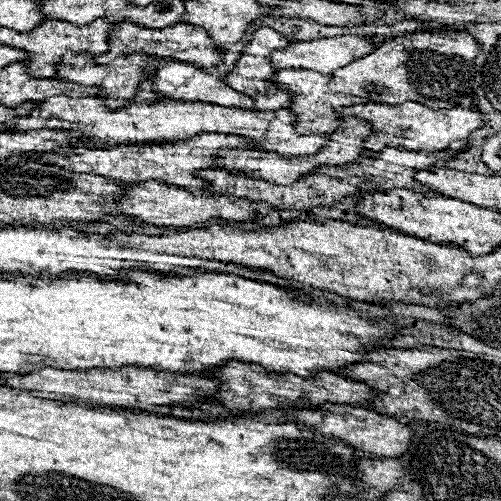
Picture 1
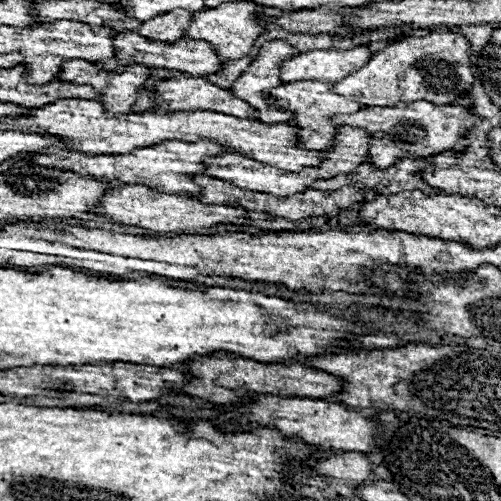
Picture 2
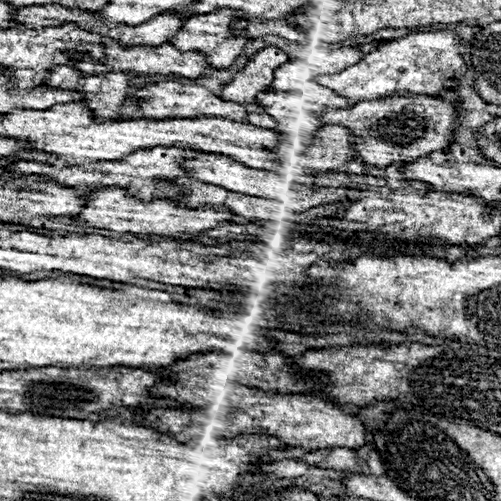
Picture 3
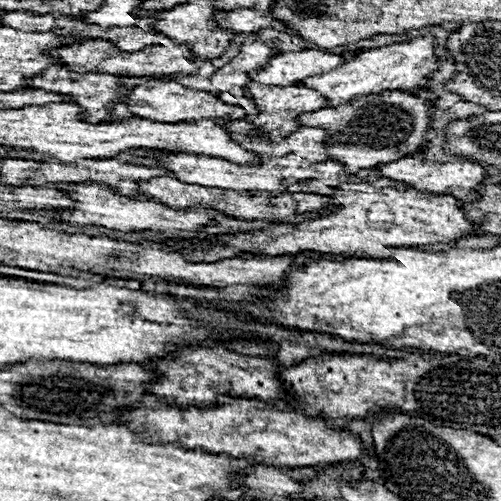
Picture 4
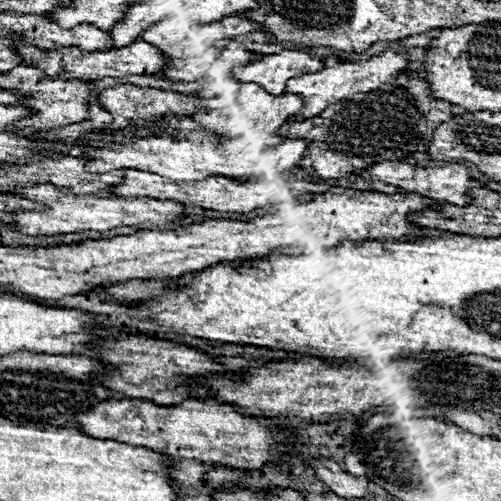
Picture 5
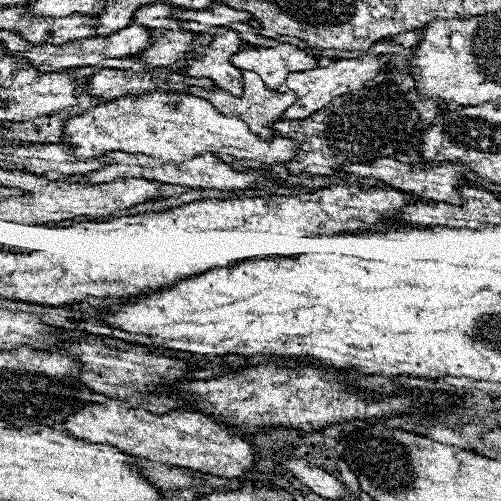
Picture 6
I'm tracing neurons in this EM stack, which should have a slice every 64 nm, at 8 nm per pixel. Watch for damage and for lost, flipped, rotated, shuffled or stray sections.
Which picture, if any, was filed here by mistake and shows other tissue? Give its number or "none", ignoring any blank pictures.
none

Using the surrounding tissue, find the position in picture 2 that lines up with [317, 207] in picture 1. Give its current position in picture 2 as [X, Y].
[332, 218]

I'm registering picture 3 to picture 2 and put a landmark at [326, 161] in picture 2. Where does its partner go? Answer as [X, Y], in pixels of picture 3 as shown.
[327, 156]

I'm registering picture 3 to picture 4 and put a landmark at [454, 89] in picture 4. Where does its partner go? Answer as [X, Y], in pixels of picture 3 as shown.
[465, 89]

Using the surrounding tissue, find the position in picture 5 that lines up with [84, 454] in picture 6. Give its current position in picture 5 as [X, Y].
[86, 453]

